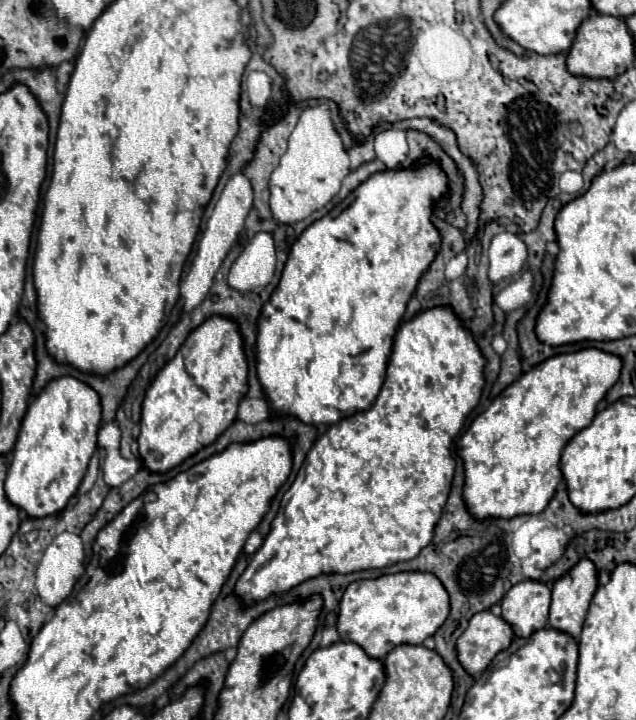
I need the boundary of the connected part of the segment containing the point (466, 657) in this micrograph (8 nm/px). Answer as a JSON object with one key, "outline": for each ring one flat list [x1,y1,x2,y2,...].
{"outline":[[483,610,483,612,477,612,471,620,469,620,469,626,467,630,459,636,457,640,457,654,459,654,459,660,463,664,463,668,469,672,469,674,477,674,477,672,483,672,491,660,509,648,511,640,515,638,515,630,513,626,503,620,501,616,495,616,491,610]]}

